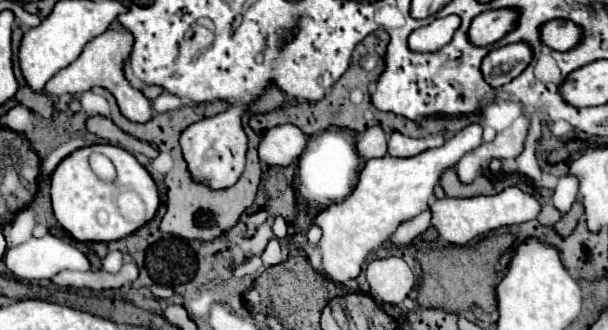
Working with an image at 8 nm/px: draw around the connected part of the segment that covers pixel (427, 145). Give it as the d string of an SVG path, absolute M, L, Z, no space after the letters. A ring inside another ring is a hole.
M392 133L390 141L388 141L388 153L392 157L408 158L415 156L427 149L440 147L444 143L442 135L436 137L428 137L428 139L412 139L412 137L404 137L402 133Z

